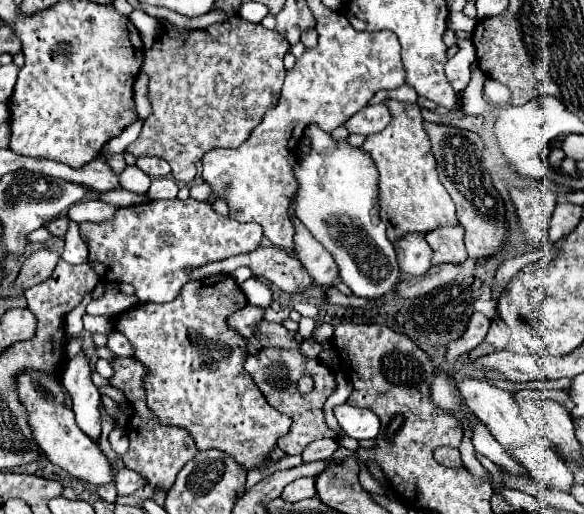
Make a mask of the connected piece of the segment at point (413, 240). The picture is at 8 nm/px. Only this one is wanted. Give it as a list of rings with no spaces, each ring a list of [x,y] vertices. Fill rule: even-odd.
[[[407,234],[407,238],[403,238],[395,244],[395,250],[397,250],[399,270],[405,272],[405,274],[421,276],[431,268],[433,250],[427,244],[425,236]]]

